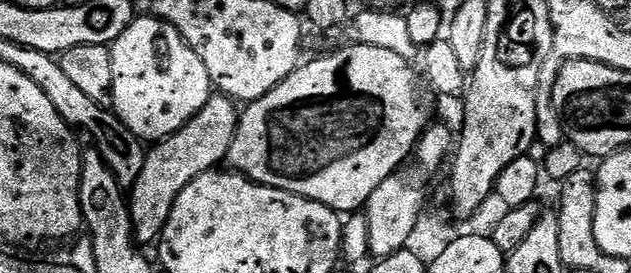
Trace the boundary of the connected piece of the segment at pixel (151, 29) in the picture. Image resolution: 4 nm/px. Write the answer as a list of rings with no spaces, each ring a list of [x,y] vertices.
[[[134,17],[131,25],[111,44],[109,52],[113,73],[111,109],[135,137],[146,143],[156,144],[162,138],[170,138],[205,107],[211,96],[211,83],[207,68],[203,68],[203,60],[199,60],[197,53],[185,43],[181,33],[171,23],[164,22],[161,18],[148,17]]]

